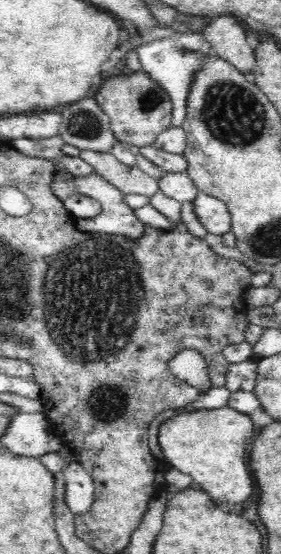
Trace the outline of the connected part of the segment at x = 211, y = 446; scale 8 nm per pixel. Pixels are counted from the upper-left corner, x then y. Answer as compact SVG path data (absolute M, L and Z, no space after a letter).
M229 406L192 412L173 412L170 418L160 425L158 431L158 445L164 457L163 463L190 475L192 481L199 483L200 489L209 494L215 504L241 503L253 493L253 479L245 467L245 448L248 448L247 441L254 436L253 426L248 414L239 413Z

